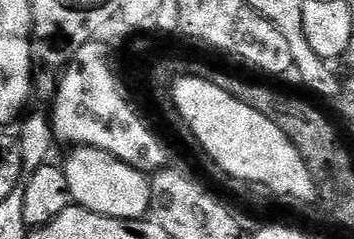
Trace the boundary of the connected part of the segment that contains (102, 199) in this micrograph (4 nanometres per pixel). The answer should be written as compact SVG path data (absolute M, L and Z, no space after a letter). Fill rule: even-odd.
M75 147L72 155L61 163L65 173L65 181L69 181L69 193L72 204L89 209L98 215L113 217L114 219L142 219L151 210L151 180L136 167L115 159L96 147Z

